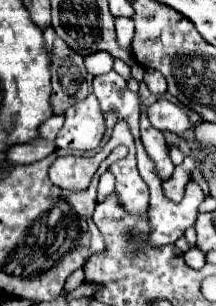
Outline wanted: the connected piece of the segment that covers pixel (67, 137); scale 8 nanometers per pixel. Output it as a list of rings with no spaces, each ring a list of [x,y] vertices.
[[[91,93],[65,111],[65,125],[57,133],[55,143],[57,147],[91,151],[99,145],[103,131],[103,113],[97,97]]]

